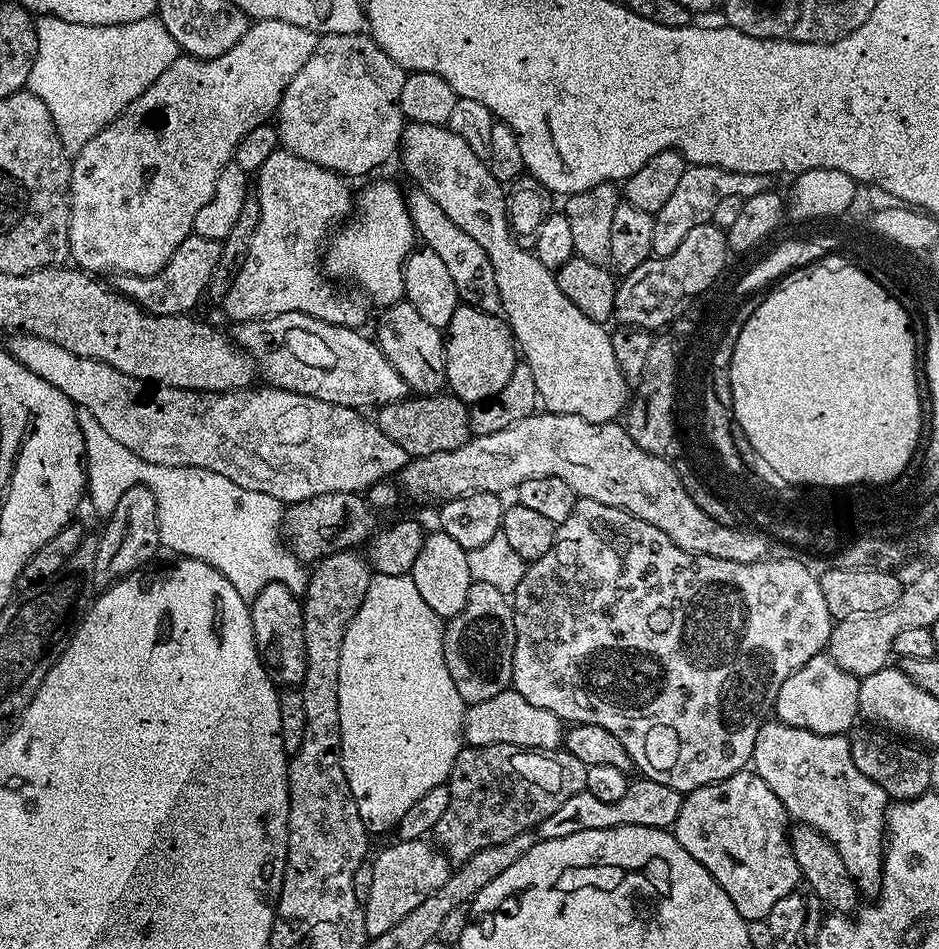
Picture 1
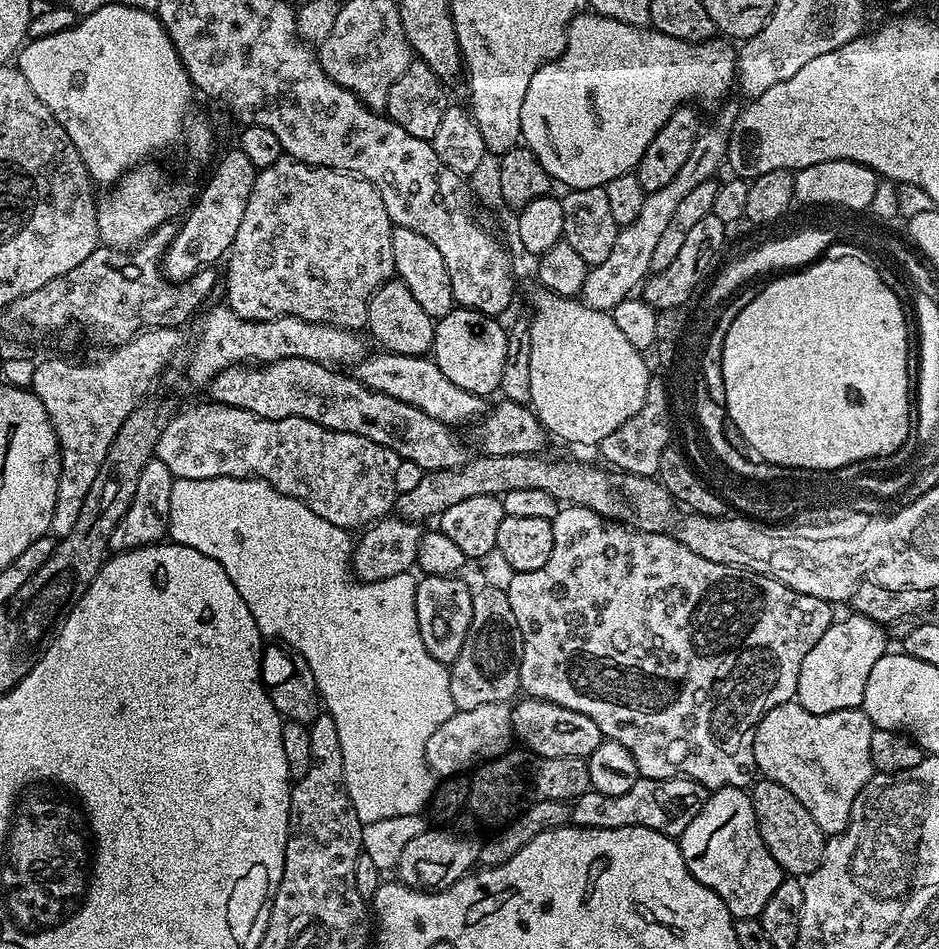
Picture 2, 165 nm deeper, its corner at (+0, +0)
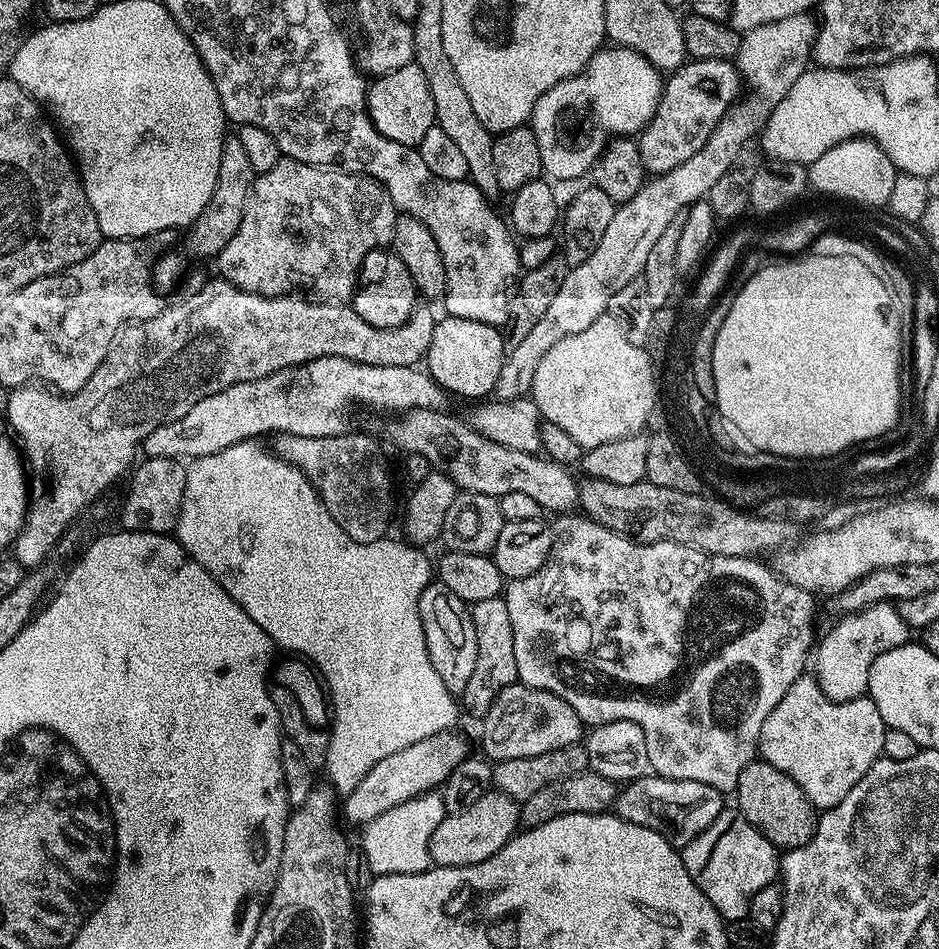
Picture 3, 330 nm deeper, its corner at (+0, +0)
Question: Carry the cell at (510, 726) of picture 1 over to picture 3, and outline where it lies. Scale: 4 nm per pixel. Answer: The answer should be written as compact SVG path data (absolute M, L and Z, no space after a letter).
M452 730L440 732L437 736L416 742L414 746L386 754L386 758L379 760L362 778L362 782L358 782L358 786L343 797L342 816L352 824L363 826L378 818L378 814L386 814L386 810L394 810L394 806L443 785L454 766L458 766L458 762L462 762L470 752L463 738L454 733Z

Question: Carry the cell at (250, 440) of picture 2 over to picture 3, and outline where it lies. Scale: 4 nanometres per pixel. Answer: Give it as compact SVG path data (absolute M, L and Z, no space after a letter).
M347 431L342 436L275 437L275 451L287 459L316 487L324 499L324 510L354 542L369 544L385 539L388 523L392 520L392 476L384 465L380 448L368 436L354 436Z

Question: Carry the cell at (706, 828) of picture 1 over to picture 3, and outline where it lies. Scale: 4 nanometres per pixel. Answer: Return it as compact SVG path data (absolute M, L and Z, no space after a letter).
M739 810L720 812L702 834L683 845L682 855L690 878L725 921L745 919L754 894L773 883L780 872L778 849Z

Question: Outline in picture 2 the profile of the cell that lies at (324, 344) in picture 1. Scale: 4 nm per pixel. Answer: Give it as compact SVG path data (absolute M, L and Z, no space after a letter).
M376 350L373 356L372 353L365 355L355 365L354 372L370 390L390 394L390 398L398 398L398 402L406 402L406 406L414 406L414 410L422 410L422 414L430 414L430 418L449 426L464 424L467 420L479 421L486 412L485 397L470 394L470 390L462 390L462 386L454 386L454 382L438 370L435 360L427 355L411 356Z

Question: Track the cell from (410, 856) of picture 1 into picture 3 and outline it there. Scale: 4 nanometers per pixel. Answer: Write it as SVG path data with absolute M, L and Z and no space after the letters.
M490 790L478 798L478 802L466 806L466 810L449 812L438 822L434 838L430 838L432 864L441 868L461 868L478 862L486 862L506 842L510 842L521 827L520 804L505 792Z

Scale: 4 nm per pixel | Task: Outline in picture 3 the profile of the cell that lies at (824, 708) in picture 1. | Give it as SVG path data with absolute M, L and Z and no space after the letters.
M892 602L872 604L860 612L849 612L839 618L841 620L821 640L819 637L818 647L814 652L814 664L816 660L814 675L820 684L820 689L827 694L830 700L858 700L867 693L870 666L874 666L876 657L882 655L886 650L909 643L910 629L902 618L899 607Z

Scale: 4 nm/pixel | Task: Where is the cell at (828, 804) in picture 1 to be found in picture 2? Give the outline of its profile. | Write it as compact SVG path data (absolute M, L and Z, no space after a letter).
M798 703L774 706L754 730L754 762L763 779L786 786L818 822L825 837L842 833L850 822L854 798L874 774L870 738L874 729L863 707L834 714L810 714Z

